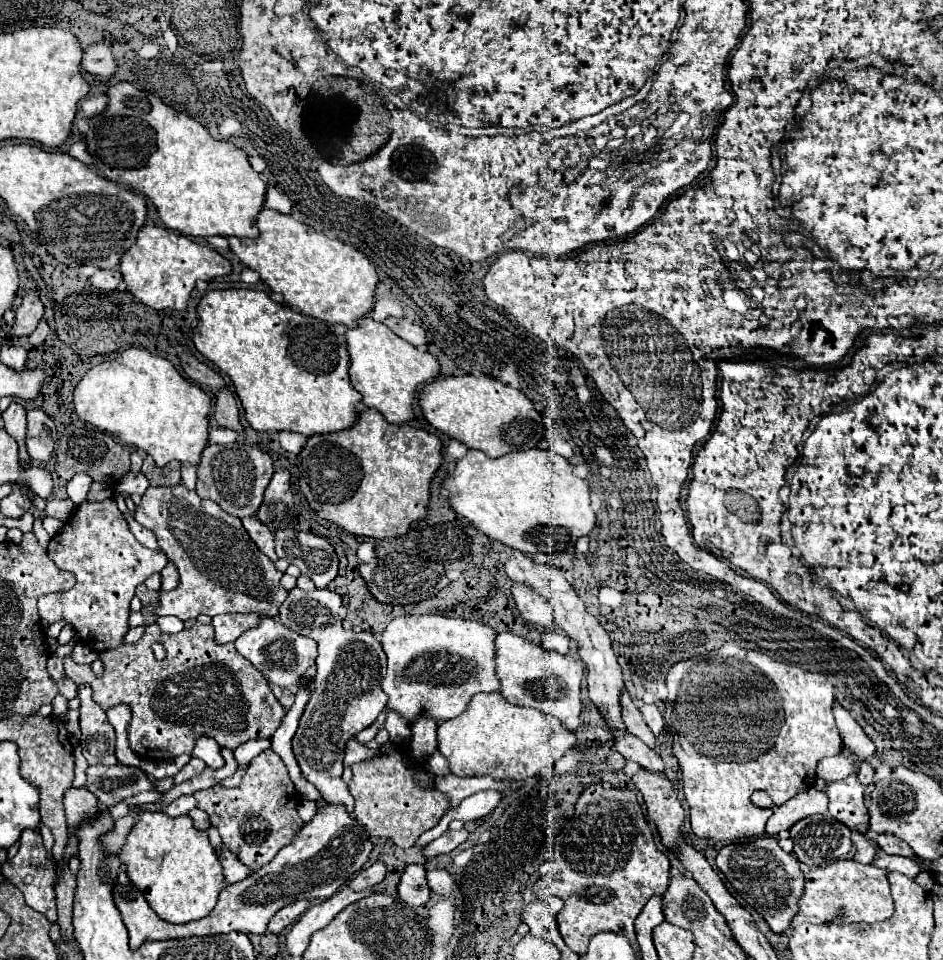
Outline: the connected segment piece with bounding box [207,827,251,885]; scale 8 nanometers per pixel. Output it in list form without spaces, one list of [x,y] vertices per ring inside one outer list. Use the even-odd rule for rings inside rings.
[[[211,827],[209,831],[209,841],[211,841],[211,845],[213,845],[213,849],[215,849],[215,853],[217,853],[217,857],[219,857],[219,863],[221,863],[221,867],[223,867],[223,877],[225,877],[225,883],[229,885],[229,883],[237,883],[237,881],[241,881],[241,879],[245,879],[247,875],[251,875],[251,869],[247,869],[223,843],[221,843],[221,837],[219,837],[219,833]]]

